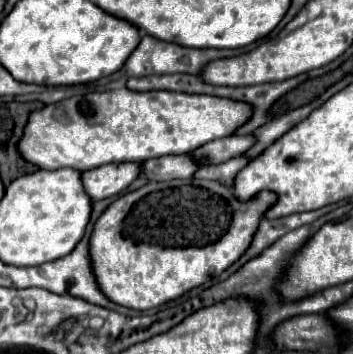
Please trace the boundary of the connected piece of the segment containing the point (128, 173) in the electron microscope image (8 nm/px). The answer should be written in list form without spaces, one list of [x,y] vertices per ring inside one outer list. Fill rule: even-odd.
[[[118,163],[118,165],[102,165],[82,173],[84,191],[92,201],[112,197],[124,191],[136,177],[140,175],[138,163]]]

